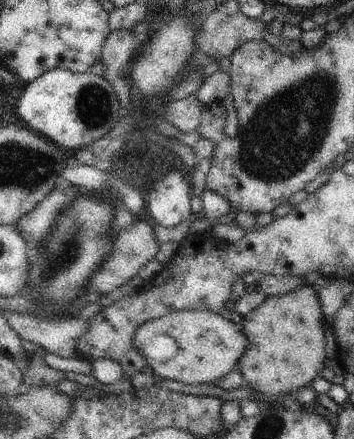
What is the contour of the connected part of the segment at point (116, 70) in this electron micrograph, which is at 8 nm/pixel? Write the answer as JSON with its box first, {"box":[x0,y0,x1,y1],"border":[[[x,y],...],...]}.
{"box":[99,29,135,107],"border":[[[126,29],[111,32],[104,41],[104,46],[99,58],[99,63],[103,65],[102,76],[112,85],[113,91],[116,93],[119,104],[122,107],[125,103],[131,103],[130,86],[123,79],[121,69],[127,67],[127,61],[131,59],[131,51],[135,45],[135,35],[131,35]]]}

